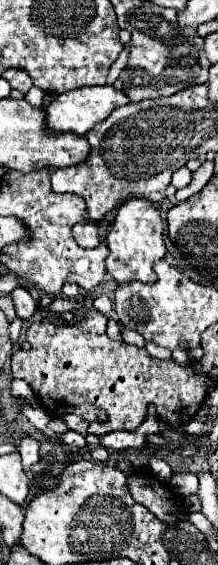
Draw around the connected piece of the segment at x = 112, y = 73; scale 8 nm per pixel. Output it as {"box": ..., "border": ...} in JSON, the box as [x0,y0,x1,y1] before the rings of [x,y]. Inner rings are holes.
{"box":[107,46,129,85],"border":[[[125,46],[122,52],[119,54],[117,60],[112,64],[107,77],[107,84],[113,85],[113,83],[119,78],[121,71],[126,67],[129,56],[129,47]]]}

